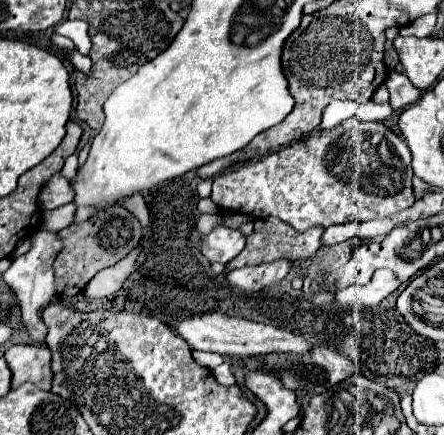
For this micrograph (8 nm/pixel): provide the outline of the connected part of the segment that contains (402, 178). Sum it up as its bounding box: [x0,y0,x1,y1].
[210,118,416,232]

